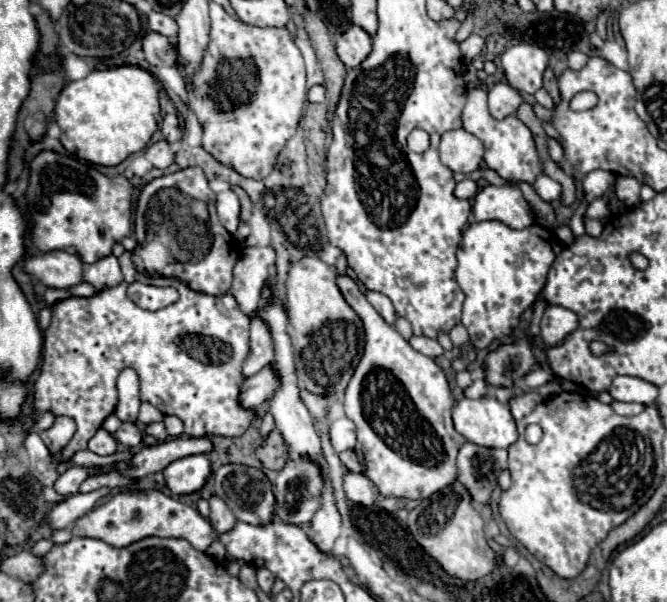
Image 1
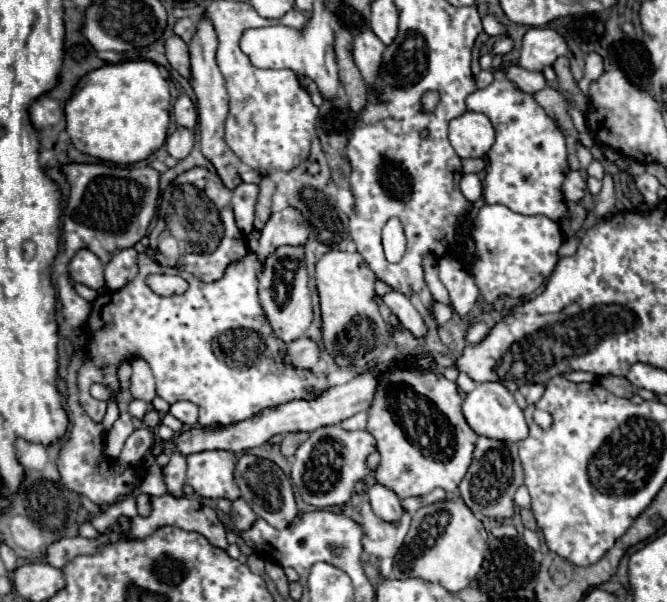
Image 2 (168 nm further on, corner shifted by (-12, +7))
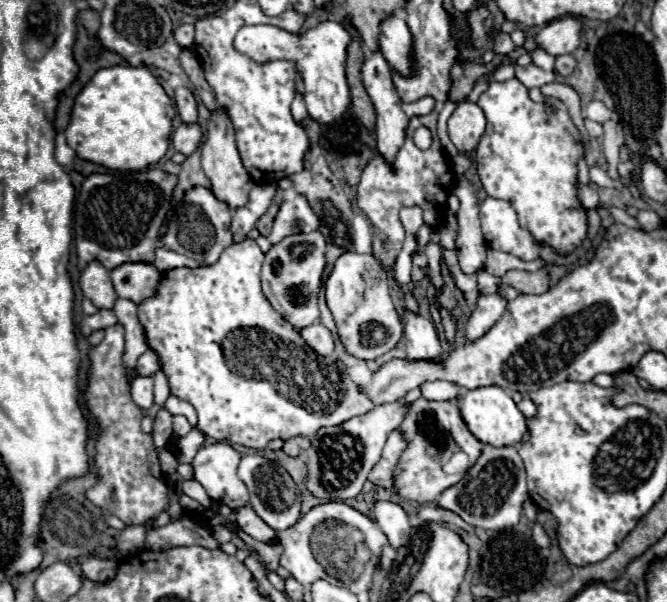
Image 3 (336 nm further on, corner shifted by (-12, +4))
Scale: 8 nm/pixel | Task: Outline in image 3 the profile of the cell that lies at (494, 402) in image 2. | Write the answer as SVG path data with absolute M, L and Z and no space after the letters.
M492 385L492 387L472 389L460 399L458 405L460 405L462 419L468 425L470 433L486 445L506 447L506 445L514 445L514 443L522 441L522 437L526 435L526 417L518 411L516 403L502 387Z

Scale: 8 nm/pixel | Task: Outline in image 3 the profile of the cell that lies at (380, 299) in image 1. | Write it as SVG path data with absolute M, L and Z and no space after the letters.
M416 313L404 315L404 337L406 337L406 359L420 361L420 359L444 359L444 351L440 347L438 333L430 319L424 319Z

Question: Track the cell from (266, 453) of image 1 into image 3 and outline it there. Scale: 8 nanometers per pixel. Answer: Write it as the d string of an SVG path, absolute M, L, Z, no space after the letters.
M292 437L292 439L288 439L286 443L284 443L284 453L286 455L290 455L290 457L298 457L298 455L302 455L306 449L310 447L310 439L308 437Z

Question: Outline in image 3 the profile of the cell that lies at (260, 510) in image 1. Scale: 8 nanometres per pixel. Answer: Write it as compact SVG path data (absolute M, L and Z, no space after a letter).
M244 455L240 461L240 467L238 467L238 477L246 483L246 487L250 491L252 509L274 531L284 531L298 521L298 517L300 517L300 489L292 481L290 473L284 467L280 467L278 463L262 457L262 455Z

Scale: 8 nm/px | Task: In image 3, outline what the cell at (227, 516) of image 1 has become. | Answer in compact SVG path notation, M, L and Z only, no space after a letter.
M240 507L236 509L238 525L242 531L246 531L250 537L254 537L260 543L274 543L276 541L276 531L268 527L250 507Z

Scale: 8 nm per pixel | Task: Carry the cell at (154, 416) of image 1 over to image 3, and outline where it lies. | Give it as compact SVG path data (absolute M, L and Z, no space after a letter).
M164 371L154 373L154 403L162 407L164 401L168 399L168 395L170 395L170 387L168 387L168 379L166 379Z

